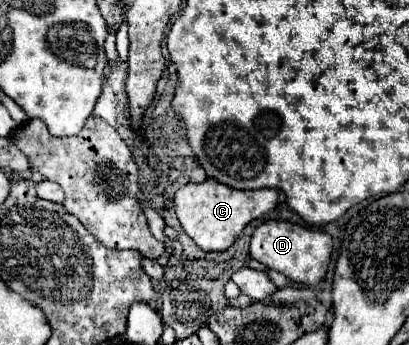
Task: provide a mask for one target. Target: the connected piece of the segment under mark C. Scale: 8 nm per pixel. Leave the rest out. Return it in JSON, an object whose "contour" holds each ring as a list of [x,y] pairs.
{"contour":[[[214,178],[202,184],[186,184],[174,196],[174,210],[184,232],[206,252],[222,252],[232,246],[244,226],[272,212],[278,202],[278,190],[234,190]]]}

